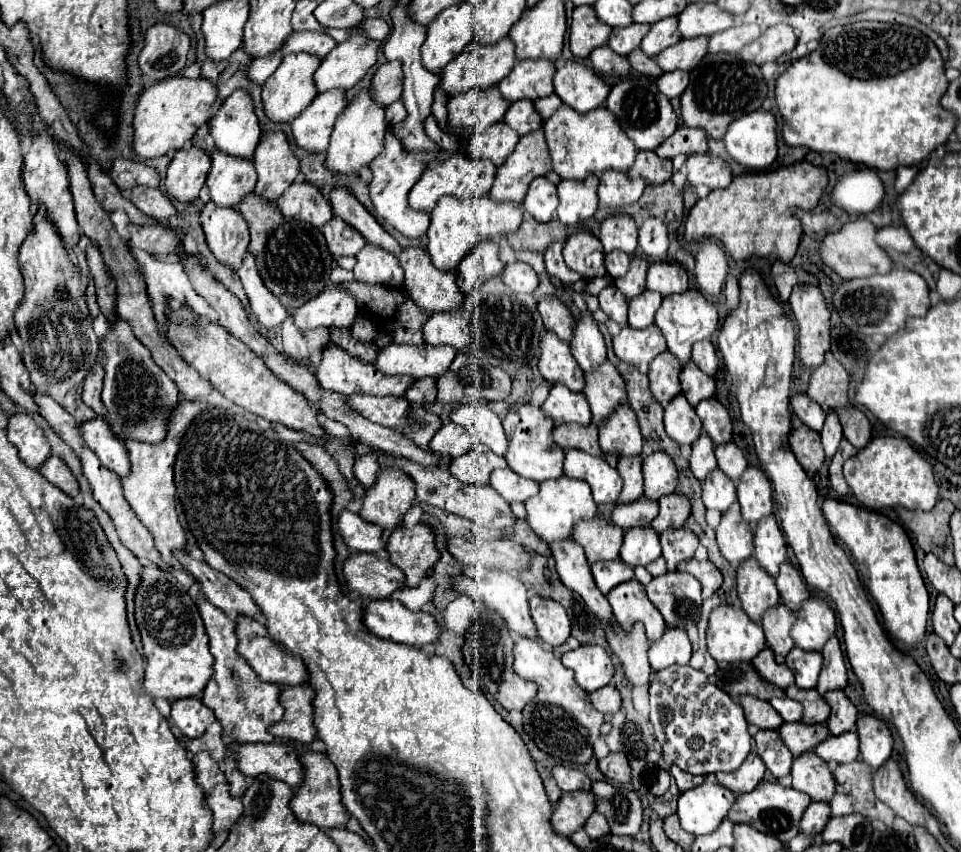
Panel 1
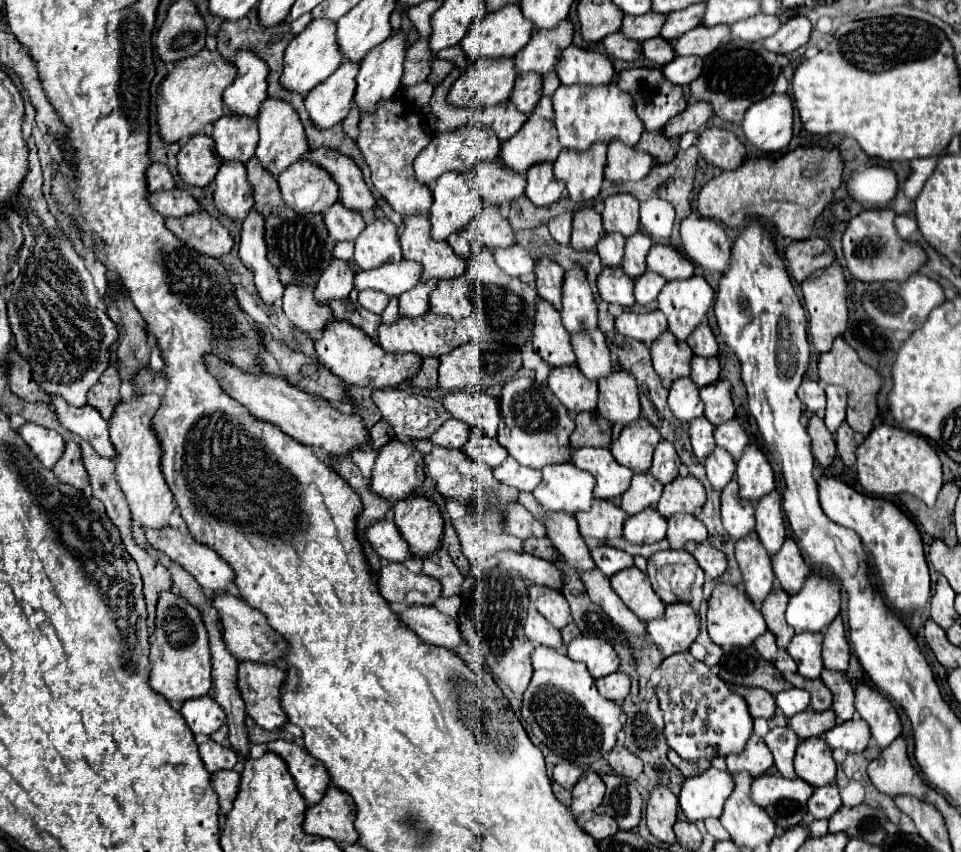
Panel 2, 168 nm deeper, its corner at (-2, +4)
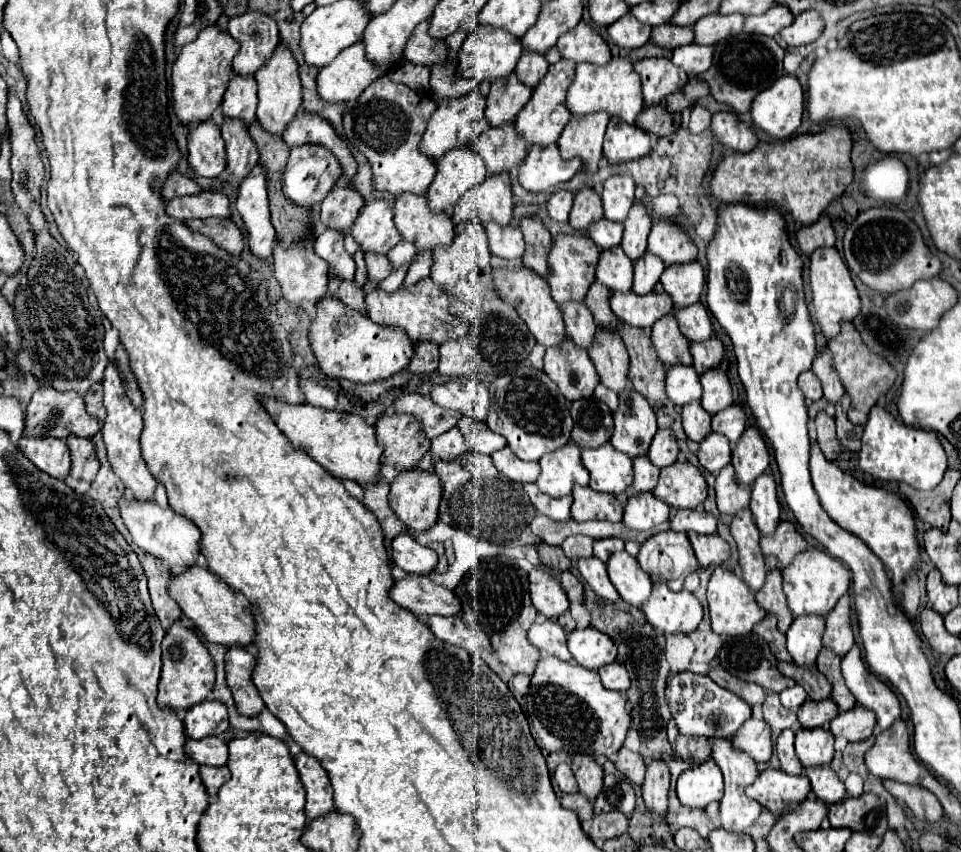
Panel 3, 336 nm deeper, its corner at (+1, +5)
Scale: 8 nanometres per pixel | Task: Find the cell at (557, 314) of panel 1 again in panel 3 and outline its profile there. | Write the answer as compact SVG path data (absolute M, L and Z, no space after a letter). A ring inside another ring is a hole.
M539 218L521 220L521 230L525 236L525 244L527 244L527 250L523 256L523 266L537 272L543 278L547 278L547 274L549 274L547 254L549 254L549 246L553 244L551 234L547 232L547 228L541 224Z

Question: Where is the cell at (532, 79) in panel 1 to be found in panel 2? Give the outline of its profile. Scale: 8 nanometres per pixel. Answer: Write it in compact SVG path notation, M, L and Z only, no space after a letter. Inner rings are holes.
M564 19L554 29L536 31L530 43L526 43L524 49L516 53L518 73L534 71L546 75L554 71L558 55L572 43L572 37L574 37L574 25L570 19Z

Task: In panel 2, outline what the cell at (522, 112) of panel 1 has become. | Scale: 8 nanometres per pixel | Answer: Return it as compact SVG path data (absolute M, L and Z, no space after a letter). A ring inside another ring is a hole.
M522 73L516 77L514 89L512 89L512 103L524 111L526 115L532 113L536 103L542 97L542 75L536 73Z

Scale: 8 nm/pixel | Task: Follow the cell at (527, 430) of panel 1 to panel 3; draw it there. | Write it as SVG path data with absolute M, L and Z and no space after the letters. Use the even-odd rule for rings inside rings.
M523 366L513 374L499 376L489 386L491 410L487 426L505 436L507 446L513 454L527 462L537 462L543 454L555 452L569 442L573 420L569 414L569 402L561 396L557 386L547 378L545 372L531 366Z

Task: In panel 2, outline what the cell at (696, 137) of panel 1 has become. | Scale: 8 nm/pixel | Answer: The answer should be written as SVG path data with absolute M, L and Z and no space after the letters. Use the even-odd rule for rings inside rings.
M690 101L688 107L672 117L666 127L664 127L664 135L668 137L676 137L676 135L684 135L686 131L696 133L700 127L706 125L706 121L712 117L712 105L706 101Z

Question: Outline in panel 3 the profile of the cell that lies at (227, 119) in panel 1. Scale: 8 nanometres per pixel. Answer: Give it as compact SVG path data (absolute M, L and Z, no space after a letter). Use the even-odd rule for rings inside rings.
M245 12L229 20L229 34L239 42L239 54L233 58L233 74L251 78L265 66L279 44L277 24L261 12Z

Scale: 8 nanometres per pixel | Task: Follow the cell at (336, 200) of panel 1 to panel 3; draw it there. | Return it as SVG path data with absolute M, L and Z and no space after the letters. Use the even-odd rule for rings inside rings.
M297 114L295 120L289 124L283 140L287 142L289 148L303 146L303 144L319 144L319 146L329 148L339 160L347 184L353 182L357 174L357 162L351 150L347 148L347 144L335 134L335 130L323 118L317 118L311 114Z

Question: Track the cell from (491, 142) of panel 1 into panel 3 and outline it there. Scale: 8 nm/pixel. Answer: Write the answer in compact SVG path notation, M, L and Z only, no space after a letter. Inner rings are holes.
M515 74L497 80L491 84L491 92L487 96L487 108L485 108L485 116L489 120L489 124L493 128L509 124L517 118L517 114L521 112L521 108L527 104L527 100L531 98L533 90L523 86Z

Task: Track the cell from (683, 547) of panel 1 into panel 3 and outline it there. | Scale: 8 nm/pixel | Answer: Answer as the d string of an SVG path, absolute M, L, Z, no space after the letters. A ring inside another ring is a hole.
M701 508L697 510L677 510L677 514L671 518L671 530L675 532L697 532L697 534L713 534L717 528L717 520L703 512Z

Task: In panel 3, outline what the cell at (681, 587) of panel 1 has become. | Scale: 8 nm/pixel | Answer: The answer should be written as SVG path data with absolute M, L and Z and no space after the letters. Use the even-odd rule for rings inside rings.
M673 530L649 538L641 546L637 560L653 582L663 584L669 584L679 576L687 576L697 568L697 558L687 540L687 534Z

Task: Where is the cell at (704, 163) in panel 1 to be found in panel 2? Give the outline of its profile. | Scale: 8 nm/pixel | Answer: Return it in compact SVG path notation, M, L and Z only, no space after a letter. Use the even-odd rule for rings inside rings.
M706 127L700 133L698 149L706 163L716 165L724 171L740 167L746 157L746 145L732 131L720 127Z

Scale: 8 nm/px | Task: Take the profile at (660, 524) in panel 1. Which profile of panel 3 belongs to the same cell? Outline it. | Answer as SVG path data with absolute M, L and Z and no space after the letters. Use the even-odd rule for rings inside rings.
M675 462L661 470L653 494L673 508L697 508L707 498L707 482L693 464Z

